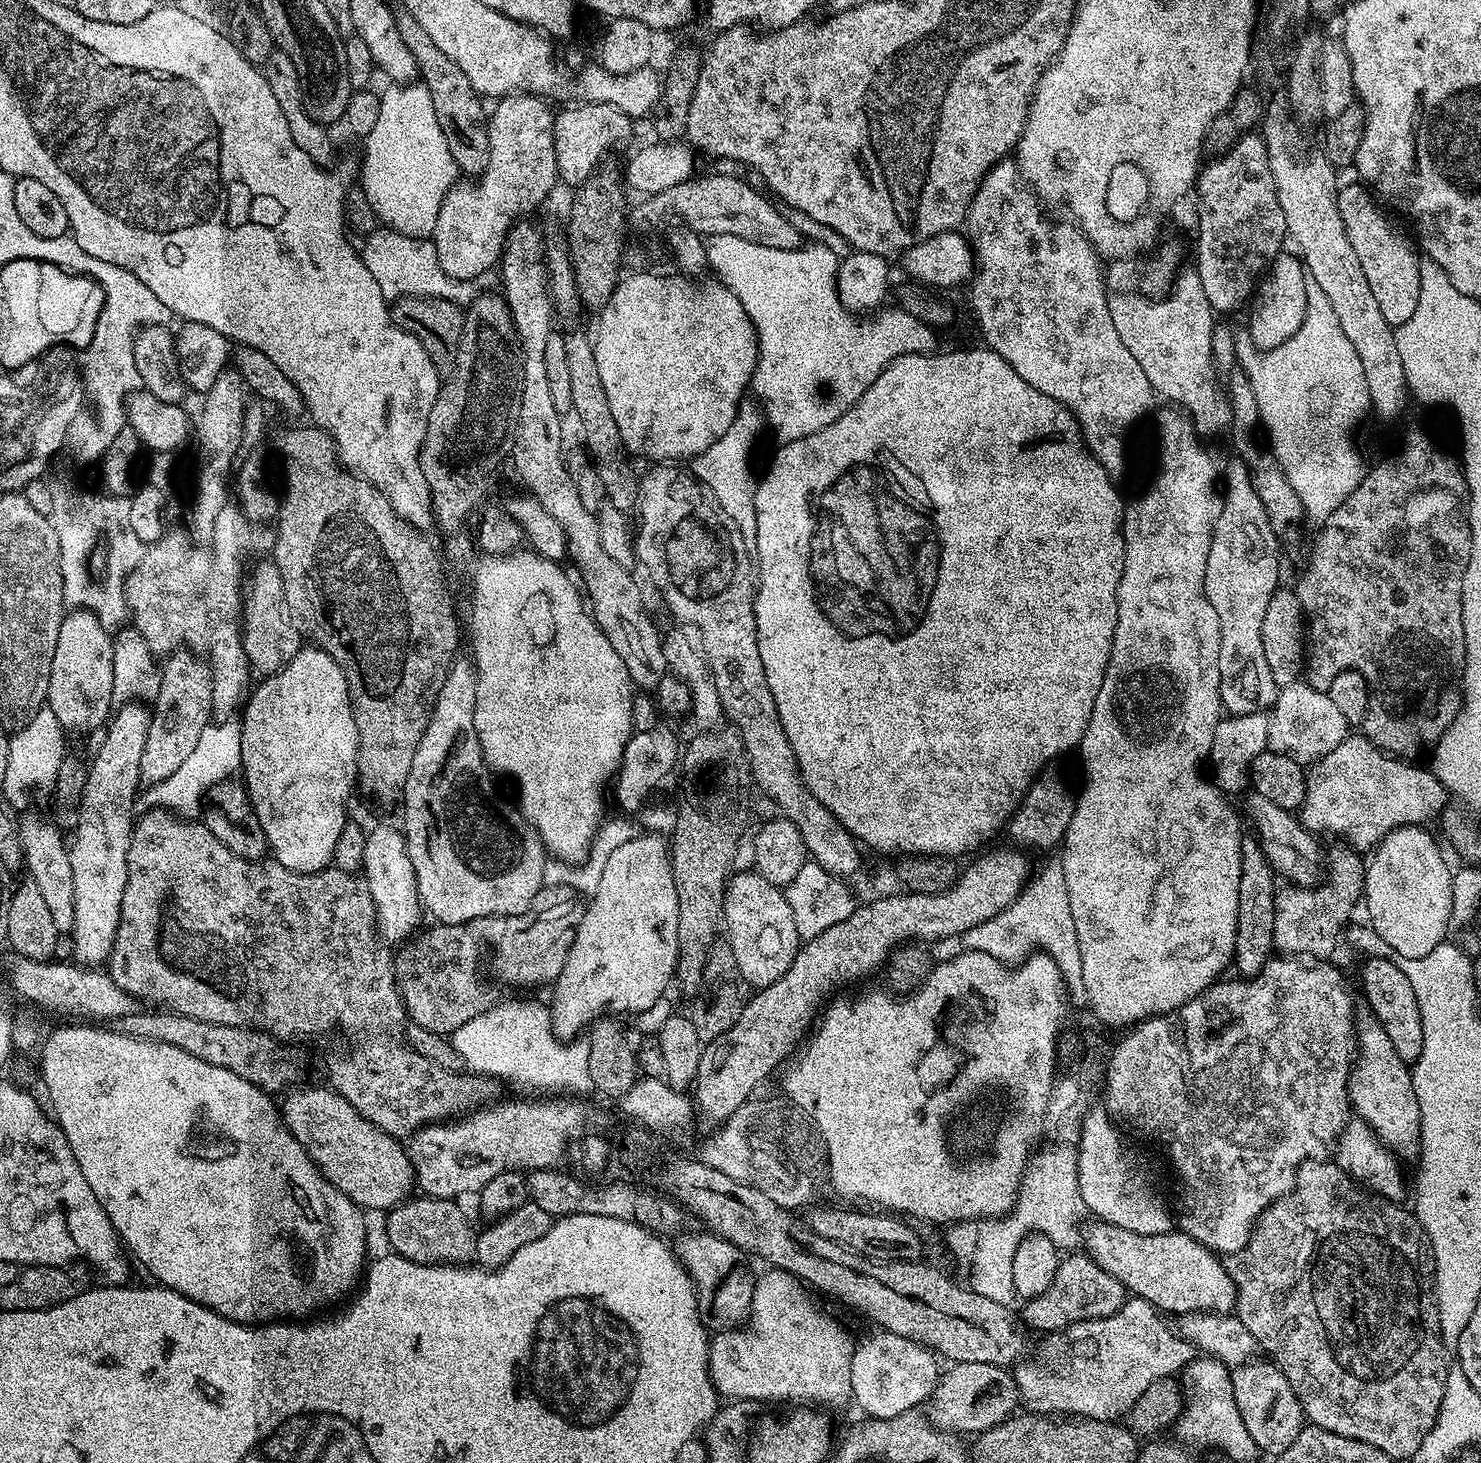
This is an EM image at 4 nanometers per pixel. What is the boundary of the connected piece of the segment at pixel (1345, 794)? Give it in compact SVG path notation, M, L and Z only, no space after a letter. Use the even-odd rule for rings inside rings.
M1350 734L1341 745L1336 746L1330 754L1326 754L1321 760L1315 761L1315 763L1307 769L1308 785L1306 786L1306 794L1304 795L1304 803L1301 804L1298 809L1298 819L1300 823L1313 834L1325 832L1328 836L1341 836L1341 838L1344 839L1341 841L1353 850L1361 850L1360 848L1368 848L1367 850L1375 849L1376 845L1383 840L1384 836L1390 834L1395 828L1431 825L1431 820L1436 820L1443 814L1444 807L1450 803L1450 797L1448 791L1442 786L1442 782L1438 782L1436 775L1427 767L1419 768L1418 765L1419 763L1409 762L1403 758L1397 758L1388 755L1386 752L1381 752L1380 749L1368 741L1367 735L1360 734L1360 736L1356 736L1356 734Z

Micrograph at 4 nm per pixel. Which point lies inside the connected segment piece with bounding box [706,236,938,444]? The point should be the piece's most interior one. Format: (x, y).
(812, 364)

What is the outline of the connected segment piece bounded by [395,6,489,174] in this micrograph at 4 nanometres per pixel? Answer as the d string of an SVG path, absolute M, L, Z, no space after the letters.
M402 6L397 7L395 13L398 34L402 34L402 42L406 42L406 50L410 50L414 58L419 79L426 90L430 90L430 102L434 102L438 126L442 126L442 134L446 134L446 142L457 169L464 174L479 173L488 159L489 150L485 101L476 95L474 86L470 86L470 78L466 78L466 74L462 74L462 70L458 70L458 66L450 62L442 50L438 50L438 45L432 41L430 34L418 26L418 18L414 18L414 14Z

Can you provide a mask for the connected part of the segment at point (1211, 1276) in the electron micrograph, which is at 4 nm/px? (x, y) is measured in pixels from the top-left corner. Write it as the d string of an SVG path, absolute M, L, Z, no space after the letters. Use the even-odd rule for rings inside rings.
M1092 1222L1082 1232L1082 1244L1085 1244L1087 1255L1106 1274L1114 1274L1118 1282L1132 1296L1141 1296L1146 1302L1160 1309L1161 1313L1176 1312L1222 1312L1231 1313L1236 1307L1236 1284L1224 1269L1224 1263L1217 1253L1211 1252L1185 1232L1173 1230L1166 1234L1133 1234L1131 1230L1122 1230L1122 1226L1114 1226L1103 1222Z

